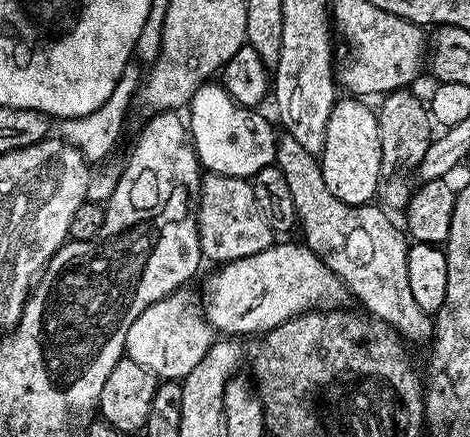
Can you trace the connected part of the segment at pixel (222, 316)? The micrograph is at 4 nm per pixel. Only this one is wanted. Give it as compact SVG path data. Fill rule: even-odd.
M279 241L277 244L271 244L268 249L264 252L256 252L252 256L244 256L240 260L235 262L227 262L225 264L219 265L217 267L218 275L210 282L210 295L206 298L206 310L204 306L204 317L211 326L214 327L215 331L224 333L226 336L238 336L234 334L255 334L255 336L261 336L266 333L266 331L276 328L280 324L284 324L288 320L292 320L296 316L301 314L306 314L309 310L320 310L323 308L342 308L347 305L346 298L348 302L348 291L346 285L338 279L338 274L332 272L332 268L328 268L328 264L324 264L324 260L320 260L320 256L316 256L310 251L308 247L304 244L299 244L298 246L294 242L282 242Z

